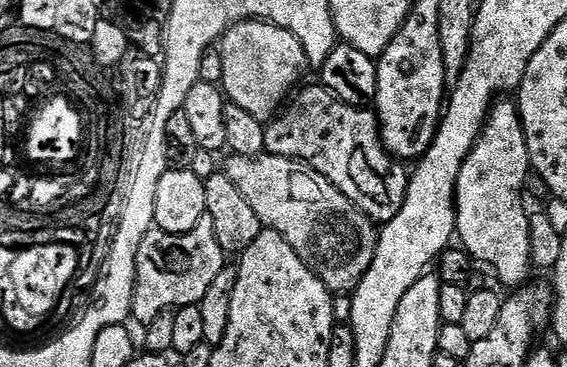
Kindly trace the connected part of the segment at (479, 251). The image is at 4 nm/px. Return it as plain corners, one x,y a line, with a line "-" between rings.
501,99
489,111
483,131
463,163
457,180
457,232
460,248
464,249
474,262
486,261
497,272
497,277
509,287
520,287
530,280
529,268
533,265
533,233
529,230
529,217
525,214
525,201
521,192
525,189
525,180
531,177
529,152
525,128
521,122
521,113
513,99

